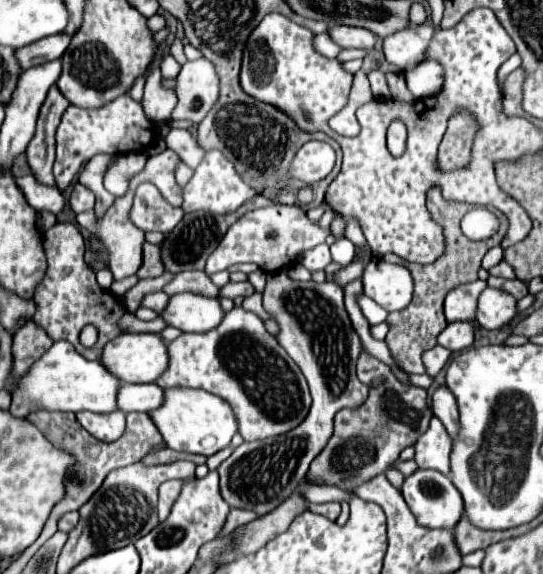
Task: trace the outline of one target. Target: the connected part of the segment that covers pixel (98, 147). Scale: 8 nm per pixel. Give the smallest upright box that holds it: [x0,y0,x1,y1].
[53,94,157,190]

